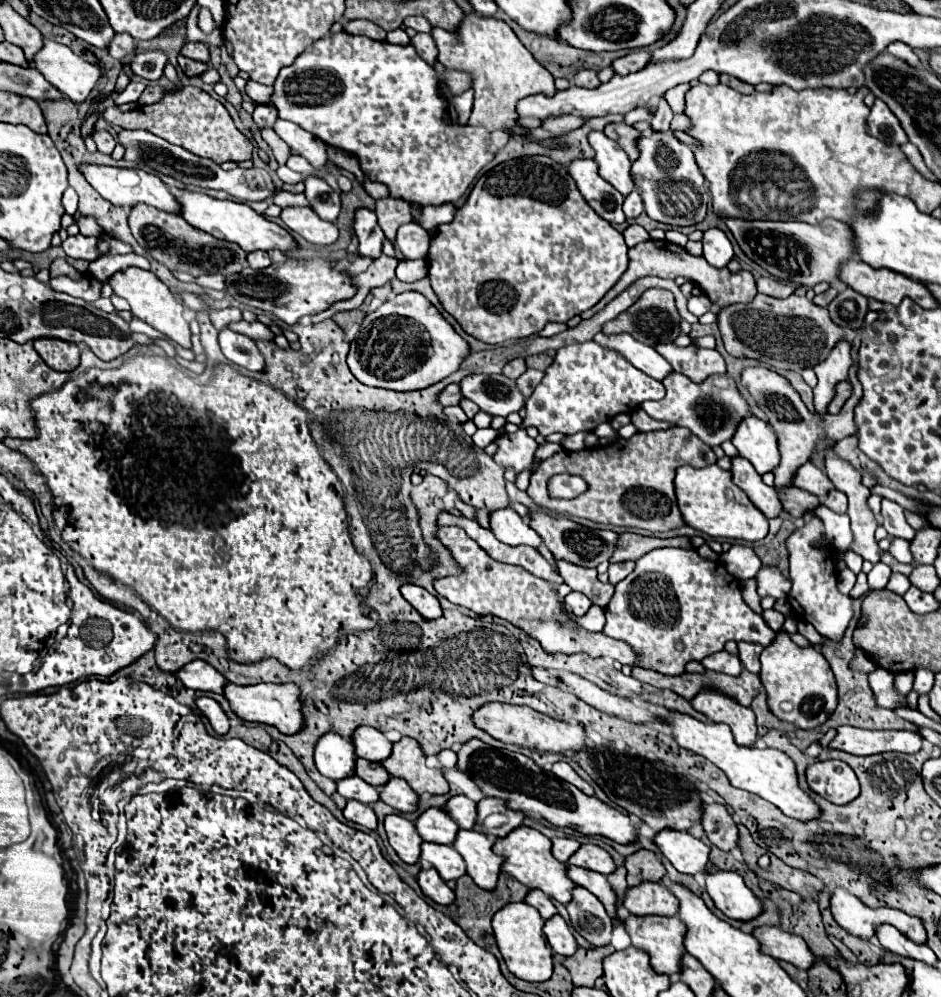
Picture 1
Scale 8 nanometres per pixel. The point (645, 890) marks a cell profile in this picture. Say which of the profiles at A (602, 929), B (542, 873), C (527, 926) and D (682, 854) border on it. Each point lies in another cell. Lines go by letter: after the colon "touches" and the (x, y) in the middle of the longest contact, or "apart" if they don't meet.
A: apart
B: apart
C: apart
D: apart

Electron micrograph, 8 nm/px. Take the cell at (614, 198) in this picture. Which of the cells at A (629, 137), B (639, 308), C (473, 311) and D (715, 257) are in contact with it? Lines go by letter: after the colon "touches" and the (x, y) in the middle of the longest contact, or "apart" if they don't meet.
A: apart
B: apart
C: touches (585, 198)
D: apart

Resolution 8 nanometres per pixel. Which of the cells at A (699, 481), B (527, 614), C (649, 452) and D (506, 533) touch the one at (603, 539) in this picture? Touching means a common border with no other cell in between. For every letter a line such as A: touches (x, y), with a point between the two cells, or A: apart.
A: apart
B: apart
C: touches (554, 512)
D: touches (535, 531)

